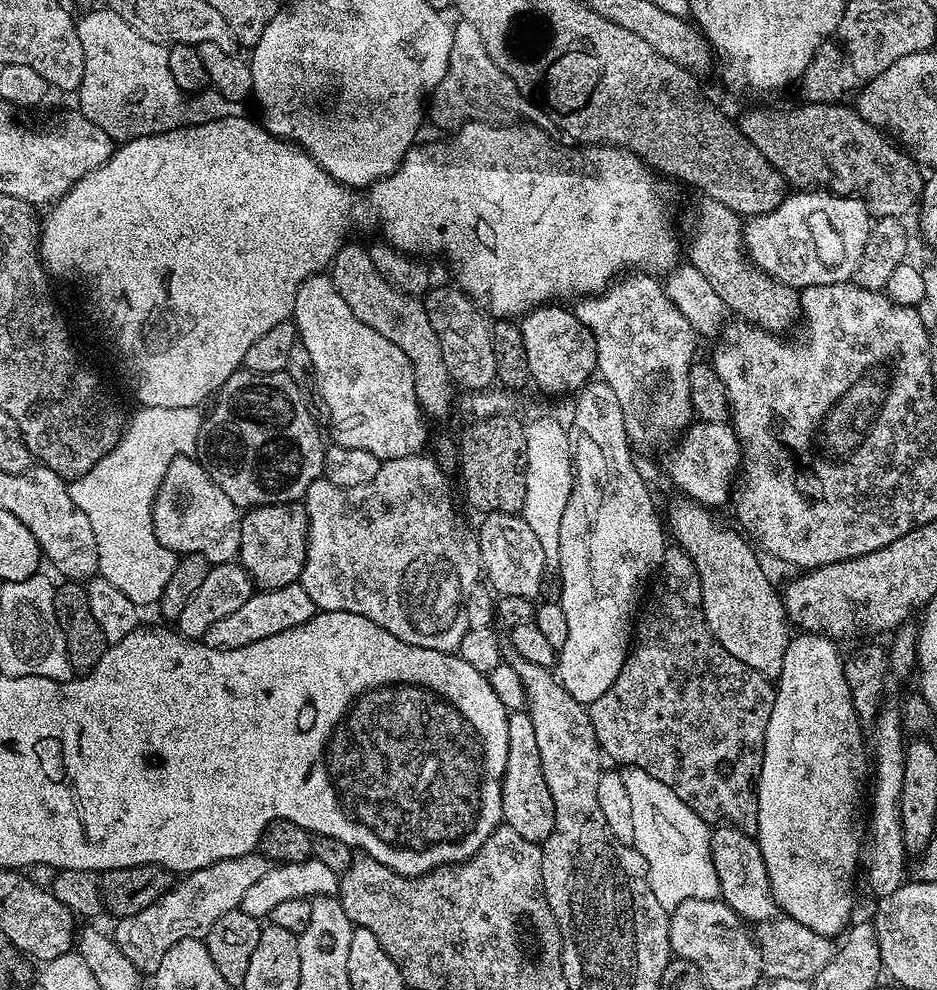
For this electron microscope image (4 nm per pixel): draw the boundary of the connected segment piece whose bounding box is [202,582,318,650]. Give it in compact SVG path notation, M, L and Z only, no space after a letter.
M297 582L281 588L253 591L249 600L234 614L226 614L226 618L218 618L210 630L202 637L203 643L211 648L234 650L238 646L250 646L250 642L262 642L262 638L270 638L270 634L282 634L282 630L290 630L294 626L302 626L310 622L310 618L318 611L317 601L312 599L307 587Z

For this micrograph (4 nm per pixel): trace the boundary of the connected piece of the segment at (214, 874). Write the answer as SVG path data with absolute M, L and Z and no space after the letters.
M249 854L219 860L205 868L187 873L173 883L172 889L162 894L146 910L117 919L114 939L126 958L143 974L155 974L166 958L166 950L183 940L204 940L210 934L210 926L222 914L239 909L242 894L270 867L269 861L260 854Z

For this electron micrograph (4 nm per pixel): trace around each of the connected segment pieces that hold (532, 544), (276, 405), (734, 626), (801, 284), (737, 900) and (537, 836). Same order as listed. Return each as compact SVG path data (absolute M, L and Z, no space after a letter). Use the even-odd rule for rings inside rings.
M490 512L483 519L480 524L480 560L484 563L491 591L500 596L521 596L527 600L539 597L546 561L534 530L530 530L523 515L514 512Z
M241 370L221 386L212 413L204 416L199 443L202 452L204 448L203 463L213 482L236 504L237 509L257 508L259 504L303 501L307 497L308 487L323 477L326 443L320 437L320 428L299 386L287 371L258 374Z
M689 498L680 499L673 502L668 516L666 512L666 524L671 535L676 535L675 543L690 554L698 570L702 610L714 638L738 662L766 677L779 677L790 643L790 621L781 593L756 557L757 549L735 527L719 524L707 507Z
M828 190L793 192L796 192L793 196L792 193L785 195L773 212L753 216L745 223L744 246L749 260L773 281L797 290L851 281L874 228L873 209L856 194L835 196ZM835 204L836 216L832 216Z
M725 825L712 832L712 861L718 874L721 897L741 919L750 922L773 919L777 915L778 905L772 896L769 874L759 844L737 825Z
M515 711L508 713L508 757L504 778L500 781L503 823L510 830L522 834L526 842L543 845L545 838L554 830L554 798L550 798L550 790L542 774L534 726L527 711Z

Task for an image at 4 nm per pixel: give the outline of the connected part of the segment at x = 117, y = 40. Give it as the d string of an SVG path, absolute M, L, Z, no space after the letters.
M101 6L97 12L88 12L84 17L79 17L76 33L80 36L84 55L84 73L78 89L79 115L102 126L102 130L106 130L113 141L123 142L132 140L135 136L149 136L182 128L185 124L205 124L207 120L241 115L241 101L227 100L221 92L204 90L187 96L170 74L168 48L163 43L142 38L142 34L134 31L117 12L107 6Z

